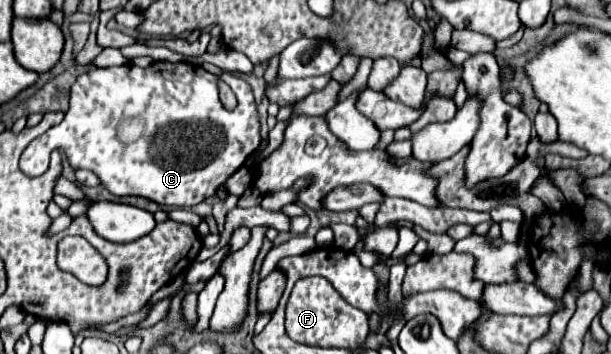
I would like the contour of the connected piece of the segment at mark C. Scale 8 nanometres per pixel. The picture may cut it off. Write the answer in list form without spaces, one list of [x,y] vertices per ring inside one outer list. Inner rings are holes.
[[[153,62],[147,68],[135,64],[123,64],[115,68],[91,68],[77,78],[71,88],[69,110],[61,124],[53,126],[39,138],[35,138],[23,151],[20,170],[29,177],[38,177],[48,169],[50,154],[53,150],[63,150],[69,164],[79,170],[93,170],[101,184],[115,196],[143,196],[163,206],[185,206],[191,208],[215,194],[225,180],[235,174],[243,162],[261,144],[261,124],[259,112],[253,98],[251,86],[231,72],[215,76],[201,66],[179,62]],[[217,82],[227,82],[239,104],[233,112],[225,110],[219,100]],[[125,118],[139,118],[145,122],[141,138],[133,144],[123,144],[117,140],[117,126]]]

